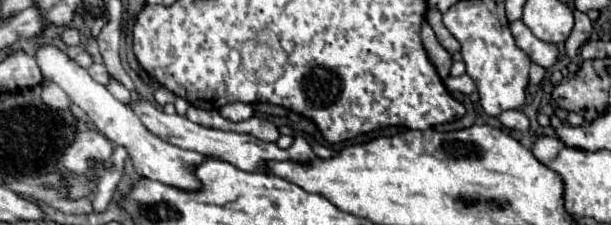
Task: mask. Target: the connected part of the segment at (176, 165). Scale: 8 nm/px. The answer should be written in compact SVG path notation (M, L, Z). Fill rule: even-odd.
M37 44L35 58L41 68L41 74L45 78L53 80L55 84L59 84L65 90L65 94L69 96L69 100L87 112L87 116L93 120L93 124L97 126L97 130L101 134L105 134L111 142L127 148L129 158L139 176L147 176L151 180L163 182L163 184L177 186L181 190L199 188L199 180L191 174L191 170L193 170L193 166L201 164L207 156L203 156L199 152L177 148L169 142L163 142L159 136L151 134L129 106L119 102L117 98L113 98L113 94L103 84L97 84L83 66L79 66L65 50L57 48L55 44Z

